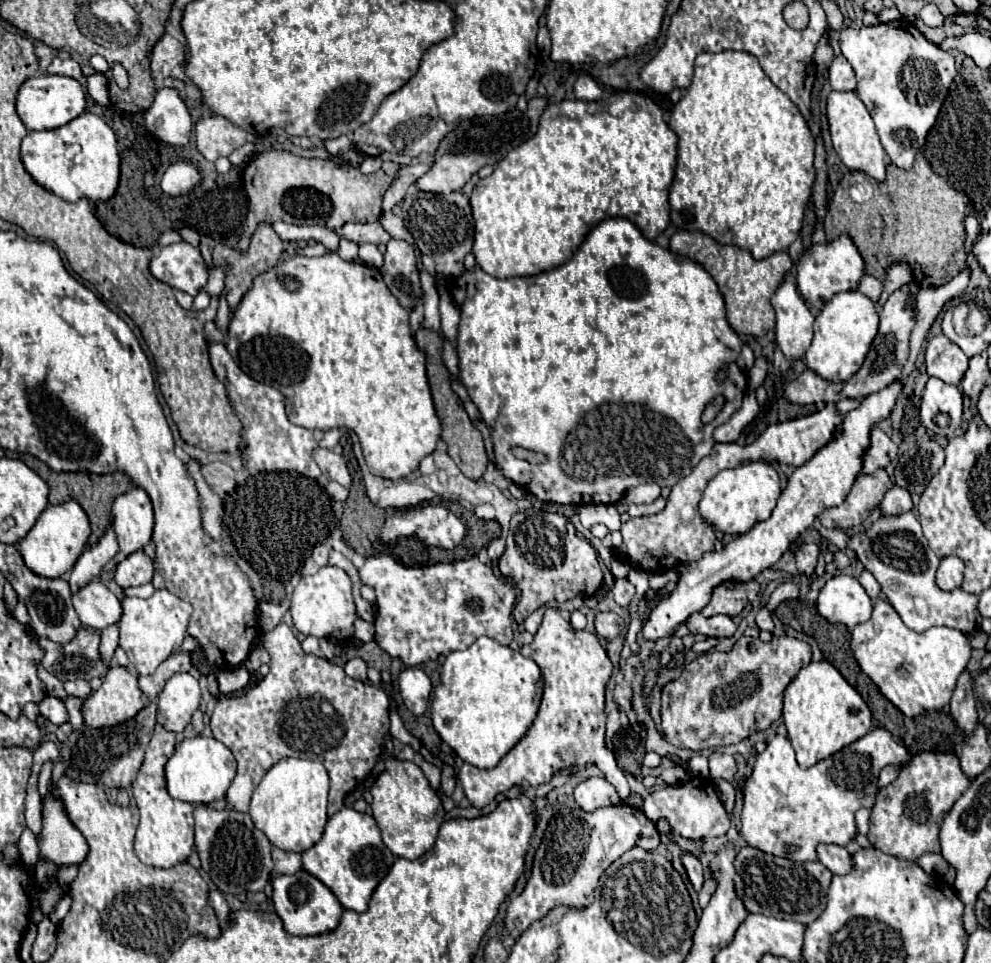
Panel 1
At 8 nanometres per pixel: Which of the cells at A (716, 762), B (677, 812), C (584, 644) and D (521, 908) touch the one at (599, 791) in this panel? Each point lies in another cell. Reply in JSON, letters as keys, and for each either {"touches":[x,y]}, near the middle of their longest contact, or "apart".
{"A":"apart","B":"apart","C":{"touches":[614,787]},"D":{"touches":[596,809]}}

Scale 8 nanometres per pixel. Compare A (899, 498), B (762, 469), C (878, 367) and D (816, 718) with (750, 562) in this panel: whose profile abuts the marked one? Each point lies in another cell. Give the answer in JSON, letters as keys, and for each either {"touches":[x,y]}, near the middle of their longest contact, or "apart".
{"A":"apart","B":{"touches":[759,521]},"C":{"touches":[880,389]},"D":"apart"}

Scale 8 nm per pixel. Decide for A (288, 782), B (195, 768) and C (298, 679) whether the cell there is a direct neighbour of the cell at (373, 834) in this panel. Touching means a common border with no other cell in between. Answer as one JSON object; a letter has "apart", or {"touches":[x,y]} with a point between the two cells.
{"A":{"touches":[319,839]},"B":"apart","C":{"touches":[336,812]}}

